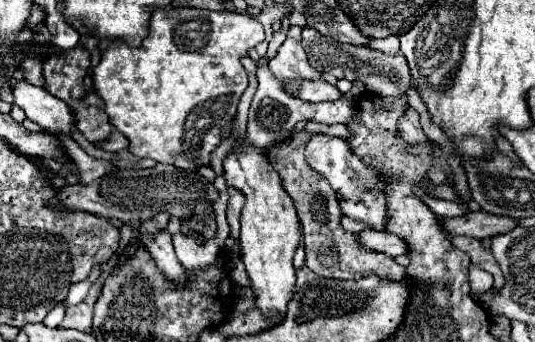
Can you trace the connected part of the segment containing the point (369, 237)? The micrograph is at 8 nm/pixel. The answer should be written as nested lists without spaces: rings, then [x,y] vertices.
[[[376,230],[360,232],[358,234],[358,240],[366,248],[372,248],[376,252],[384,252],[388,256],[402,256],[402,254],[408,254],[410,252],[408,244],[400,236],[396,236],[392,232],[386,232],[386,230],[380,230],[380,232],[376,232]]]

